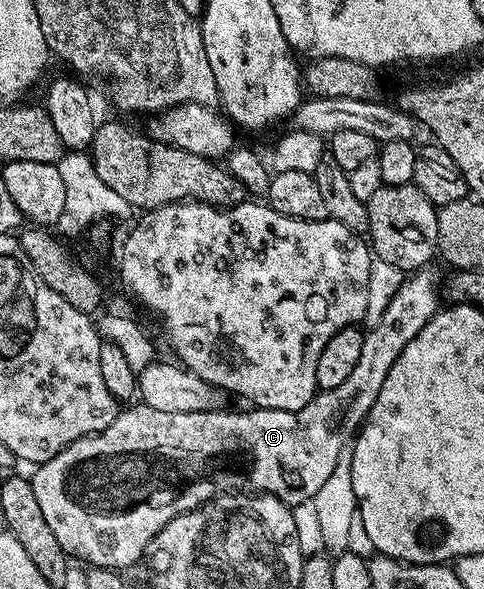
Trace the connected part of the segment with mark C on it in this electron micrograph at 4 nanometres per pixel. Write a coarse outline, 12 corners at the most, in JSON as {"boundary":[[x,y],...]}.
{"boundary":[[415,268],[298,412],[126,406],[29,477],[56,542],[127,570],[215,496],[313,500],[440,310]]}

